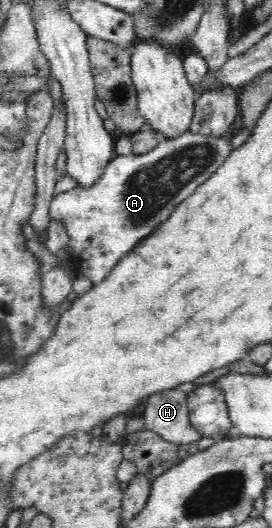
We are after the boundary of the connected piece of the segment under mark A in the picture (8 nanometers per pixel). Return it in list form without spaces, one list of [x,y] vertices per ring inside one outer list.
[[[192,133],[163,140],[144,155],[116,156],[95,186],[58,193],[50,203],[49,216],[65,224],[70,235],[77,271],[93,285],[109,275],[117,261],[151,235],[203,181],[232,153],[231,141]]]

